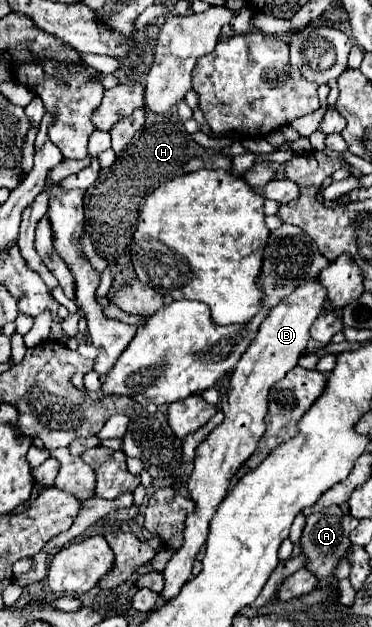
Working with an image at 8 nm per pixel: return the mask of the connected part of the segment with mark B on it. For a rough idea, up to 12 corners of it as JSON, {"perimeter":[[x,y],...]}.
{"perimeter":[[305,279],[263,319],[195,449],[197,511],[163,575],[179,595],[209,521],[265,433],[269,389],[291,371],[323,311]]}

